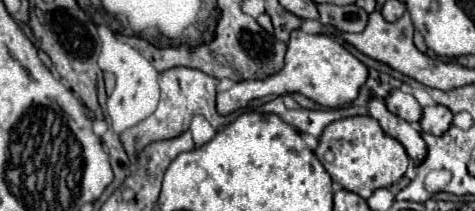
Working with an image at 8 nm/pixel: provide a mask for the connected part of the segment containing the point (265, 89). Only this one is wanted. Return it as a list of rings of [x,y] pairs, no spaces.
[[[293,30],[291,40],[287,44],[283,70],[275,76],[261,80],[233,82],[231,79],[221,79],[217,87],[216,108],[219,114],[227,116],[235,110],[257,108],[265,102],[271,102],[283,94],[293,92],[299,92],[325,108],[339,108],[351,104],[357,98],[359,88],[365,84],[367,76],[367,66],[361,60],[357,60],[343,44],[335,42],[331,36],[313,36],[305,34],[303,30]]]

